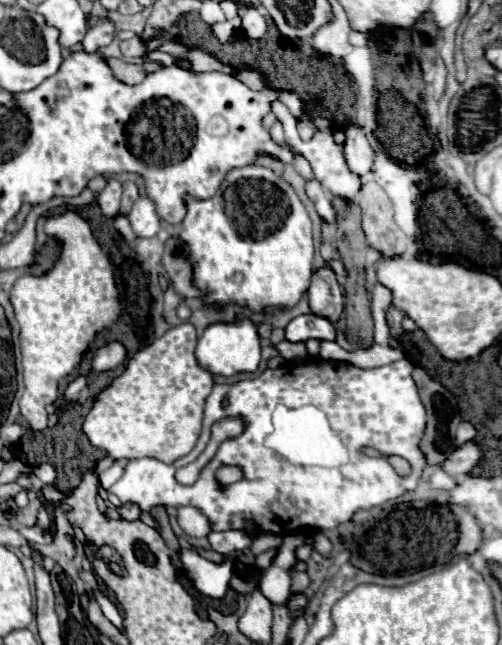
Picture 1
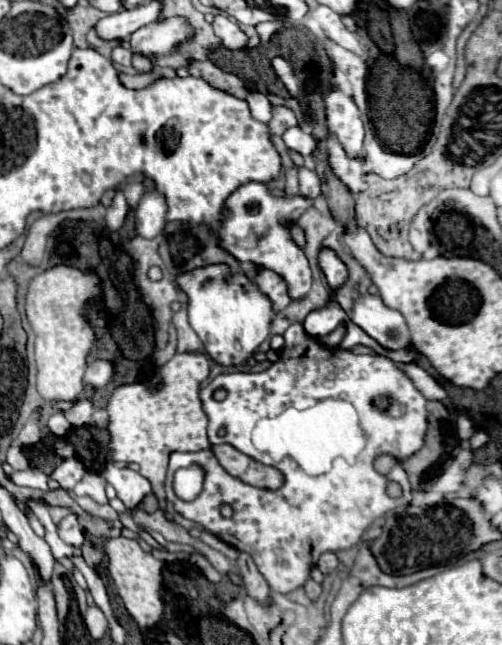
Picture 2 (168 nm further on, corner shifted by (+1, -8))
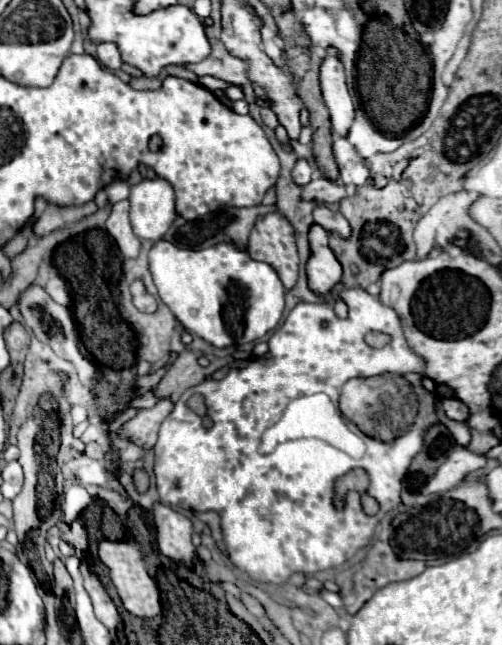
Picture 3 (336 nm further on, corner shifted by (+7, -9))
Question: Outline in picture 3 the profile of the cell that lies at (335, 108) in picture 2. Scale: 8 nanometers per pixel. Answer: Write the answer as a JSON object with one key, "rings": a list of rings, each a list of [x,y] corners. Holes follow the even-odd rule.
{"rings":[[[327,47],[321,63],[321,91],[325,105],[331,113],[333,131],[345,135],[353,123],[355,107],[345,85],[345,71],[341,63],[341,51],[337,47]]]}

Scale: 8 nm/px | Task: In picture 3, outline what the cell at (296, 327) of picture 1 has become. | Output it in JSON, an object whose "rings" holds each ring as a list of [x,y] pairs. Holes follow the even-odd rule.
{"rings":[[[313,223],[309,229],[309,243],[311,243],[311,259],[307,261],[307,275],[309,283],[315,293],[325,295],[339,279],[341,279],[341,265],[335,259],[333,251],[327,245],[327,231]]]}

